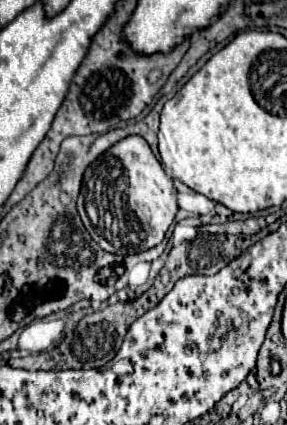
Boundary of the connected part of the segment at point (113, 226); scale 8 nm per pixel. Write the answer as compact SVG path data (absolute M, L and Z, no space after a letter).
M131 135L107 149L93 161L85 175L77 199L77 209L89 235L107 253L135 255L149 251L165 239L177 215L177 189L155 159L143 137Z

